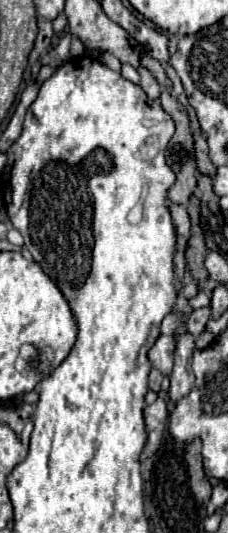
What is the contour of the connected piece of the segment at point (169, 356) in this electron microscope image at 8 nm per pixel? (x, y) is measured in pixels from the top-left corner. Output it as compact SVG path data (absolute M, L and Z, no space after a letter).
M160 334L154 346L148 350L148 360L156 370L160 370L164 376L172 372L174 364L174 336Z

